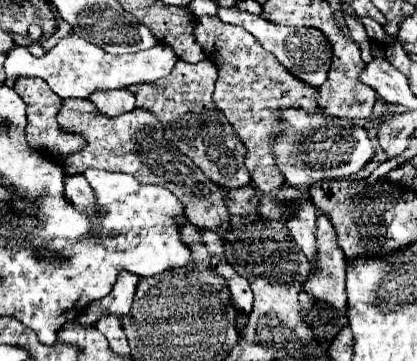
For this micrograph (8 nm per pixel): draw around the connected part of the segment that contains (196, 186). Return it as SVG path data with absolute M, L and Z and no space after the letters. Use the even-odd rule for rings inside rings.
M71 98L63 100L57 114L57 122L63 132L81 134L85 138L85 148L81 148L77 154L67 156L67 174L83 174L87 168L131 174L135 180L143 184L157 184L173 192L177 200L183 204L185 218L189 224L213 230L219 236L225 234L225 230L229 230L229 212L223 200L223 188L209 182L209 178L205 178L205 174L201 174L201 170L197 170L197 166L193 166L193 162L189 162L187 156L175 150L175 146L169 140L165 140L161 124L147 110L133 110L117 118L109 118L99 114L87 98Z

